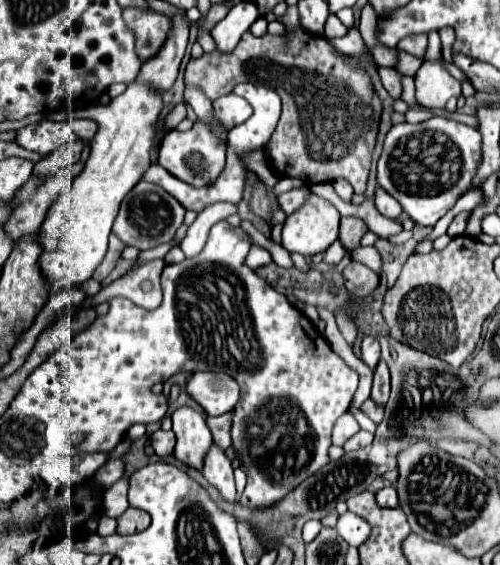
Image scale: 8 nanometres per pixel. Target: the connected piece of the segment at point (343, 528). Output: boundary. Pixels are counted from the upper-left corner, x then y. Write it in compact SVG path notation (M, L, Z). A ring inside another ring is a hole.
M347 511L345 515L339 517L335 529L349 545L355 545L355 547L359 547L369 535L369 525L365 525L363 519L351 511Z

